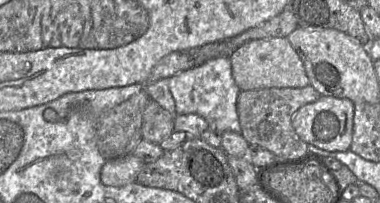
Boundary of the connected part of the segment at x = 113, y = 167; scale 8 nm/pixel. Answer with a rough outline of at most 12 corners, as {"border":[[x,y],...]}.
{"border":[[133,154],[106,160],[107,186],[136,182],[145,163]]}

